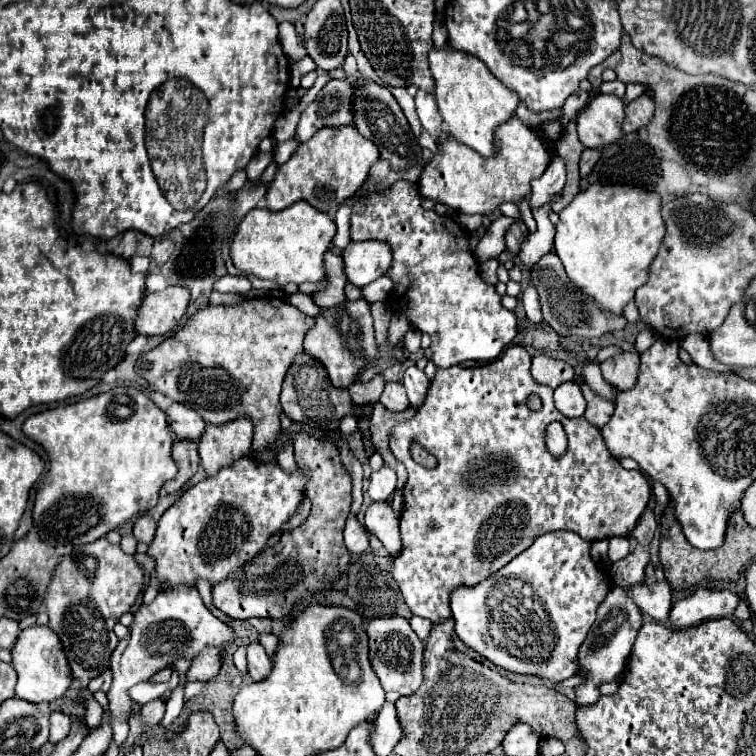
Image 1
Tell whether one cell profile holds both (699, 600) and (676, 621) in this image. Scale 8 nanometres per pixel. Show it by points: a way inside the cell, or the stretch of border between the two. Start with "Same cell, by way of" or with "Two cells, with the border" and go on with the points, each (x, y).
Same cell, by way of (679, 622)

